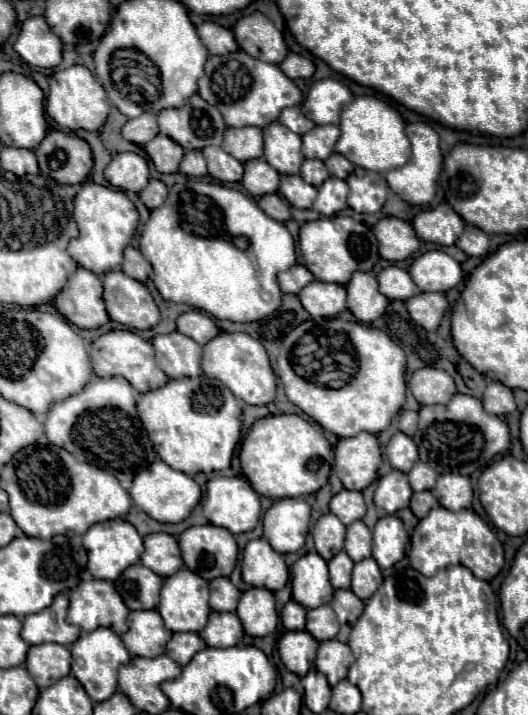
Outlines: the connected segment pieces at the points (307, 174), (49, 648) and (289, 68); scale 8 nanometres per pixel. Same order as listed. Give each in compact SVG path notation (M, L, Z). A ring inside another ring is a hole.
M306 159L302 163L302 173L300 175L302 175L302 179L306 183L310 183L314 187L320 187L330 177L326 165L322 161L318 161L318 159Z
M54 643L34 645L28 649L24 665L40 689L50 687L54 681L70 673L70 651L64 645Z
M288 53L288 57L280 63L280 69L290 79L308 79L314 73L314 63L302 55Z

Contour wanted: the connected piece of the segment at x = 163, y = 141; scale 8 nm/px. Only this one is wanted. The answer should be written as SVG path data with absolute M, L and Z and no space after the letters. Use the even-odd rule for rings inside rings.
M162 135L148 141L144 145L144 151L148 153L148 157L152 159L152 163L160 173L176 173L184 157L184 149L178 143L170 141L170 137L162 137Z

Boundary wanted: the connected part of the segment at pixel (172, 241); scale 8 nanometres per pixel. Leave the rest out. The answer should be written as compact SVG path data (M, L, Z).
M196 179L174 185L166 203L152 211L140 235L140 253L154 267L154 285L164 299L186 303L216 319L228 319L236 323L260 321L272 315L278 309L282 297L276 273L286 271L296 263L294 239L284 223L266 217L252 197L220 183L204 183Z

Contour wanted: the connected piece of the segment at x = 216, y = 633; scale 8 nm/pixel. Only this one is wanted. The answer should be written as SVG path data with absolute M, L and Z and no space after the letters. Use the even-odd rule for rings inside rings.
M210 613L206 627L198 633L208 647L234 647L242 641L244 629L234 613Z

